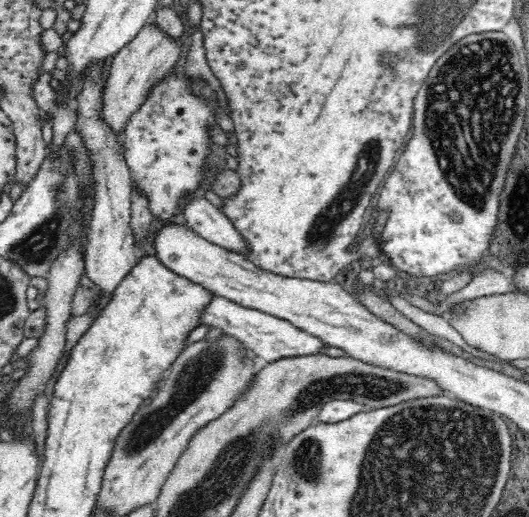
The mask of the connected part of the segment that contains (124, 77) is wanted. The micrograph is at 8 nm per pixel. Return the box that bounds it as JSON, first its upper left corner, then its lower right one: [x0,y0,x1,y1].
[98,21,182,151]

